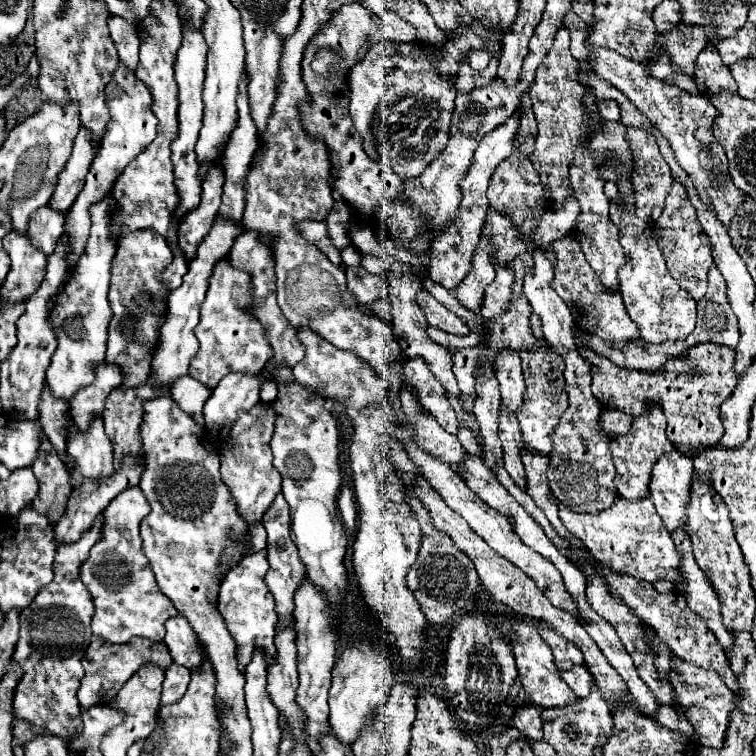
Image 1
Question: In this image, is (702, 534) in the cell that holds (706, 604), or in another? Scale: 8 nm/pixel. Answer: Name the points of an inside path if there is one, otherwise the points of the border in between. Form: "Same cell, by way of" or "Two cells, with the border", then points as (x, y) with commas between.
Two cells, with the border (684, 527), (690, 536), (693, 554), (699, 568), (705, 572), (706, 577), (709, 578), (710, 583), (713, 585), (714, 591), (718, 594), (725, 625)

